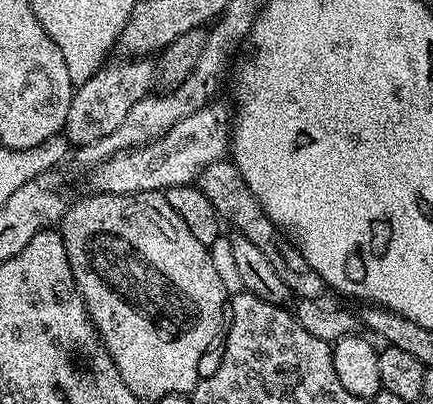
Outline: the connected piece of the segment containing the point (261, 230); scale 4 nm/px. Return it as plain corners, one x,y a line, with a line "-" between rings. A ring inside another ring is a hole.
232,159
216,160
207,165
198,174
195,187
203,194
207,194
207,198
211,198
211,206
215,206
218,216
228,227
230,224
230,229
233,232
241,232
243,238
255,242
255,246
259,246
259,250
263,250
267,262
271,262
271,266
275,266
275,274
279,274
279,278
294,297
303,300
317,300
321,298
321,295
326,295
327,289
323,278
319,278
319,274
315,274
315,270
308,268
304,260
297,258
293,261
289,257
288,250
281,248
280,242
277,241
277,236
279,237
278,225
273,224
269,215
259,206
255,194
251,194
247,182
243,182
243,176
233,165

